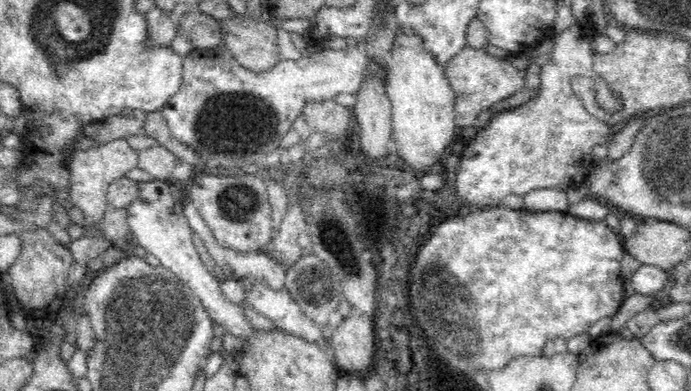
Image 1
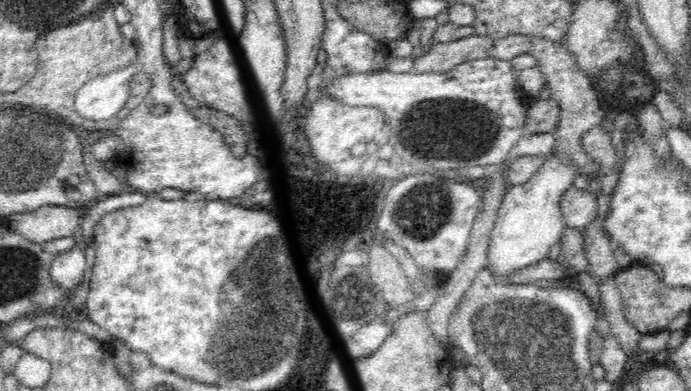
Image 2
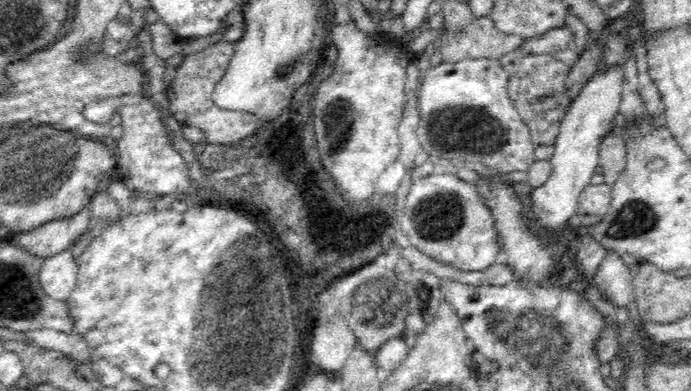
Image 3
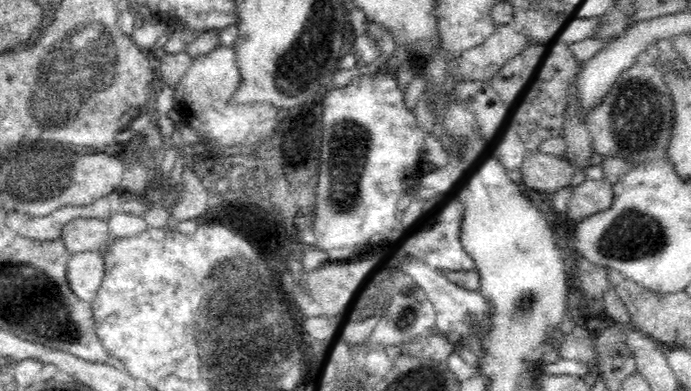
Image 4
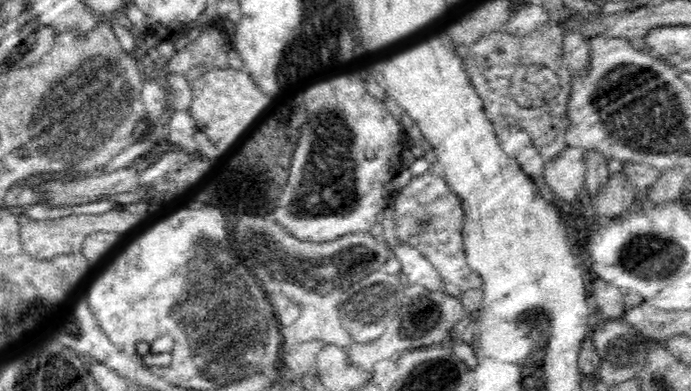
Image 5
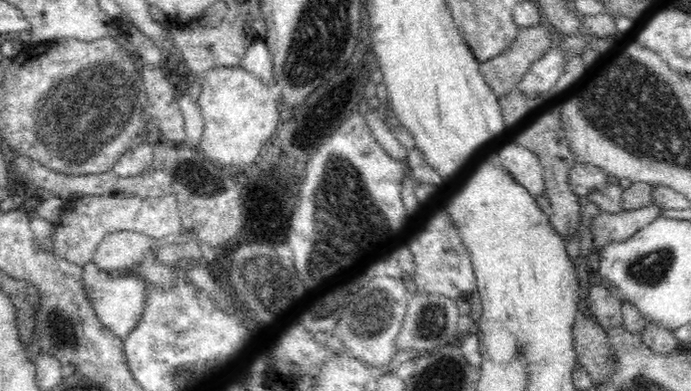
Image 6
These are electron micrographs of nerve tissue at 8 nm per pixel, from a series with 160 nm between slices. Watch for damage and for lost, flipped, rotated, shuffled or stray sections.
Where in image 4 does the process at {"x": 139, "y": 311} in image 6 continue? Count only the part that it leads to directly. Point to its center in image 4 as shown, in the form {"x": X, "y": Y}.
{"x": 85, "y": 272}

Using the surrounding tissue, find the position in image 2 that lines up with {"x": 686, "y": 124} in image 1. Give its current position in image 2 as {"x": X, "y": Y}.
{"x": 10, "y": 119}

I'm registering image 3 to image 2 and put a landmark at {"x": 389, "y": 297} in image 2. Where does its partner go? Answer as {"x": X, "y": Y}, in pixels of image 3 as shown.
{"x": 415, "y": 295}

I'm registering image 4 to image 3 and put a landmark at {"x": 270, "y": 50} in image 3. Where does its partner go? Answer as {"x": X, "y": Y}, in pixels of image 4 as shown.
{"x": 272, "y": 56}

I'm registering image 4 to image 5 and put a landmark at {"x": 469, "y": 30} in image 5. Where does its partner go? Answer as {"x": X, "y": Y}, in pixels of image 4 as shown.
{"x": 497, "y": 55}

